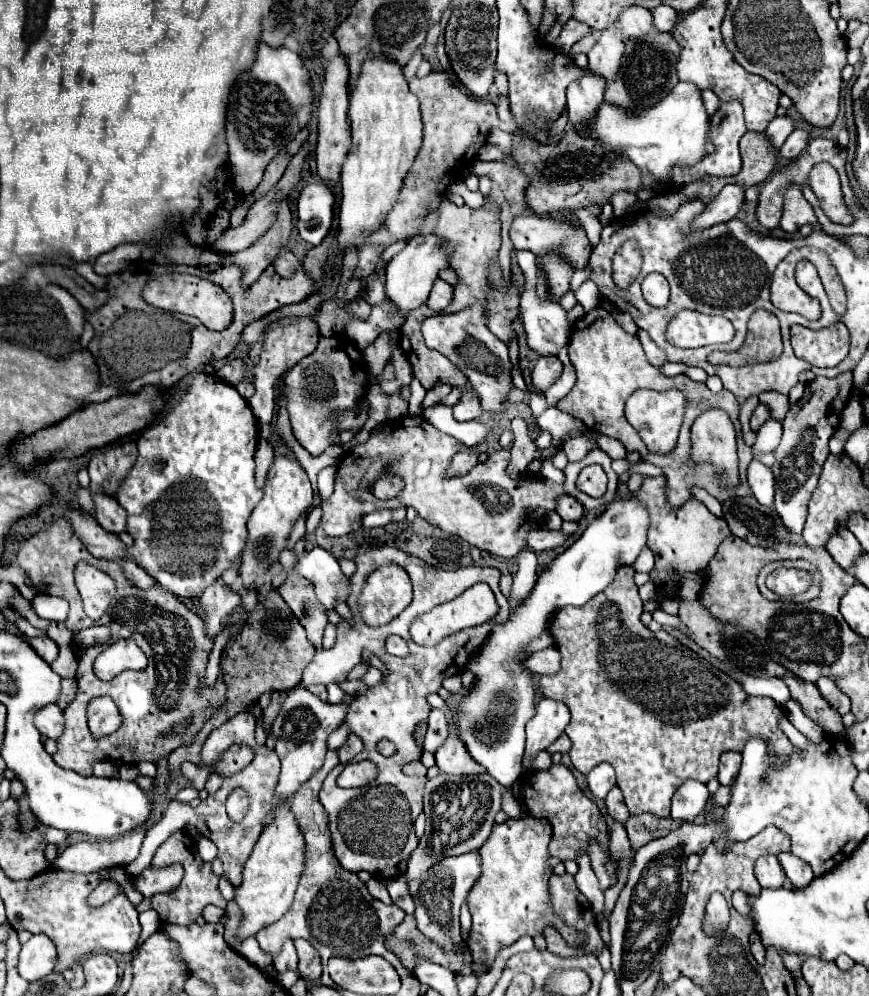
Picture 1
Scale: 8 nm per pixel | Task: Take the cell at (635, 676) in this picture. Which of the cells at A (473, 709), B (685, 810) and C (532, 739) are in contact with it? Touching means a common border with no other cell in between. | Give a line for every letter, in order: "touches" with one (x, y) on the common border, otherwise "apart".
A: touches (589, 600)
B: touches (681, 785)
C: touches (564, 704)

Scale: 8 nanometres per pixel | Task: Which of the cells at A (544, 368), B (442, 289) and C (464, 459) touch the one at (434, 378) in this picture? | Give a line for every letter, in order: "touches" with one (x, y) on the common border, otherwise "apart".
A: apart
B: touches (429, 308)
C: apart

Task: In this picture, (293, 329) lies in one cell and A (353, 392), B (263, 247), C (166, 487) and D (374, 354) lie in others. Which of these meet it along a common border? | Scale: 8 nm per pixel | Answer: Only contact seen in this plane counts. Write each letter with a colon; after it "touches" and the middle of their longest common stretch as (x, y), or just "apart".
A: touches (299, 361)
B: apart
C: touches (252, 413)
D: apart

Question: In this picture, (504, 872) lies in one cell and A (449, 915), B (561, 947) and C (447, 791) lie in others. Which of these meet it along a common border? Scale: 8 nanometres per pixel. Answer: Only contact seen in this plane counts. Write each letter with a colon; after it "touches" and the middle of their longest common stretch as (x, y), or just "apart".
A: touches (477, 878)
B: touches (560, 936)
C: touches (488, 837)

